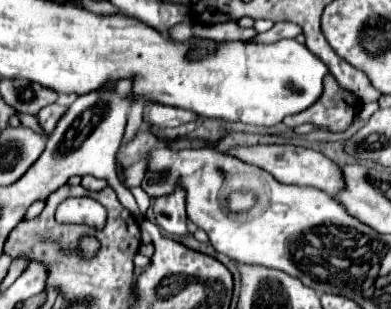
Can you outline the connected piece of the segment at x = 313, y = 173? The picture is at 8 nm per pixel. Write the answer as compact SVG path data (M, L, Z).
M248 145L248 147L234 147L228 151L228 155L246 161L250 165L256 165L264 171L268 171L274 179L282 183L294 183L294 185L308 185L322 189L330 195L338 193L338 183L342 183L342 177L338 177L338 165L324 157L322 153L306 147L296 147L296 145Z

